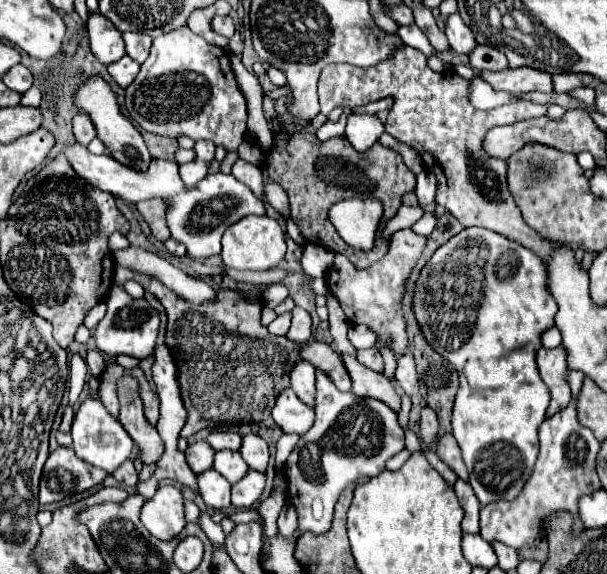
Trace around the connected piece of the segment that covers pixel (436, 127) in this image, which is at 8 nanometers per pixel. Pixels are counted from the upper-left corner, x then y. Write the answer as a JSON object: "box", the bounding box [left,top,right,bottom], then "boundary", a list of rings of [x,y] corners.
{"box":[318,44,554,260],"boundary":[[[408,44],[396,48],[388,60],[372,68],[328,64],[322,70],[318,82],[320,106],[322,114],[326,116],[336,106],[354,108],[364,106],[370,100],[392,96],[394,106],[390,108],[386,130],[402,144],[416,150],[424,162],[424,168],[436,176],[436,204],[446,208],[462,226],[482,226],[494,230],[510,240],[516,240],[518,244],[524,244],[542,260],[550,260],[554,250],[552,244],[522,220],[520,210],[514,204],[514,198],[506,184],[506,162],[488,156],[482,148],[484,136],[490,128],[544,116],[546,106],[532,102],[514,102],[490,112],[482,112],[470,104],[468,94],[468,80],[458,76],[454,70],[430,70],[424,54]]]}

